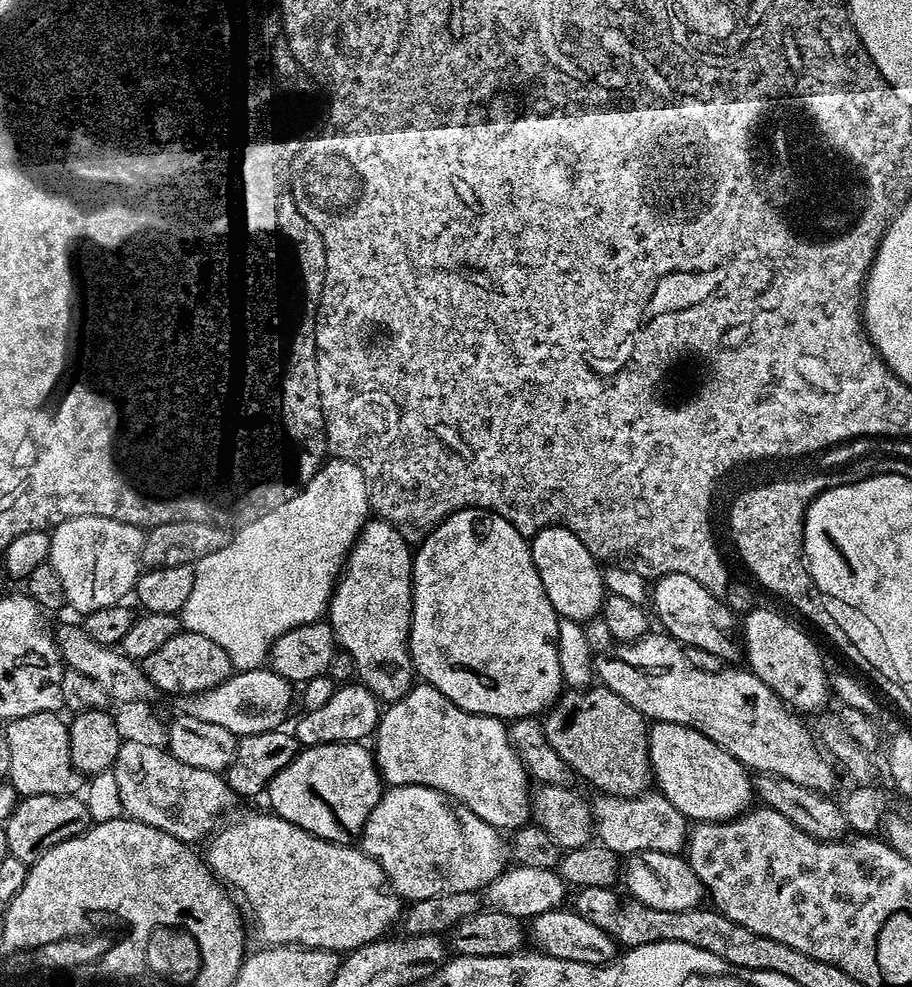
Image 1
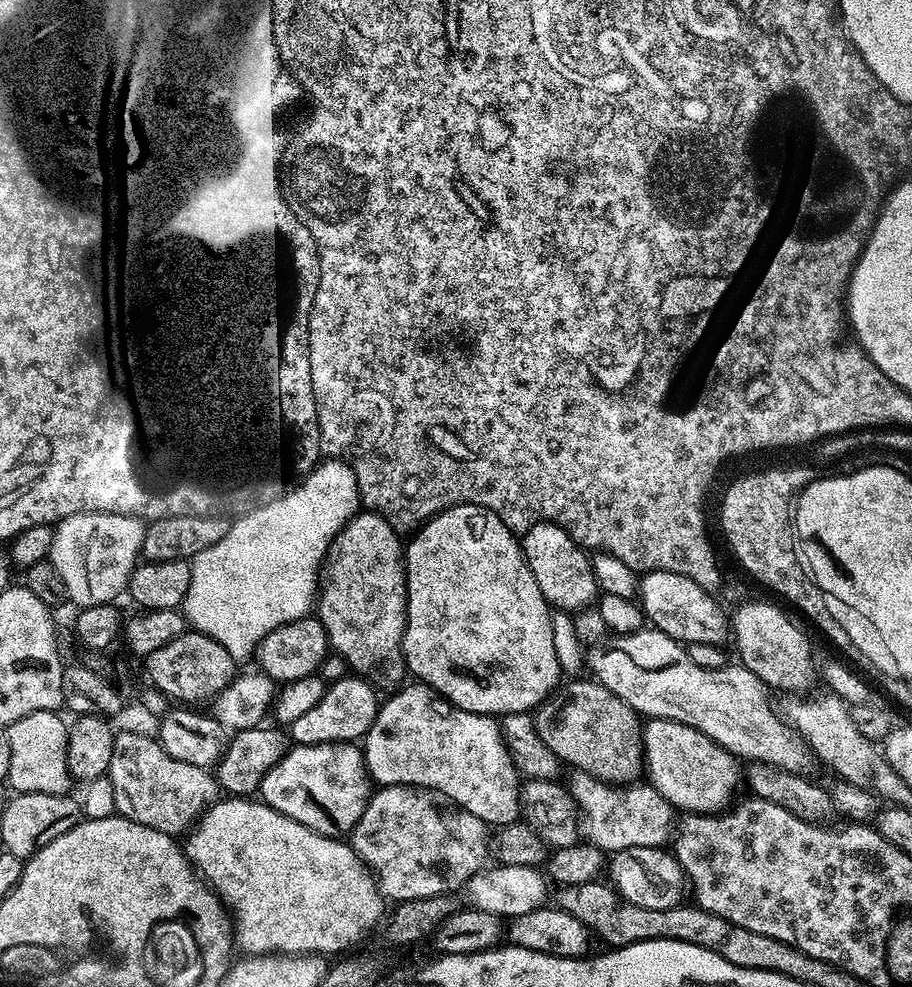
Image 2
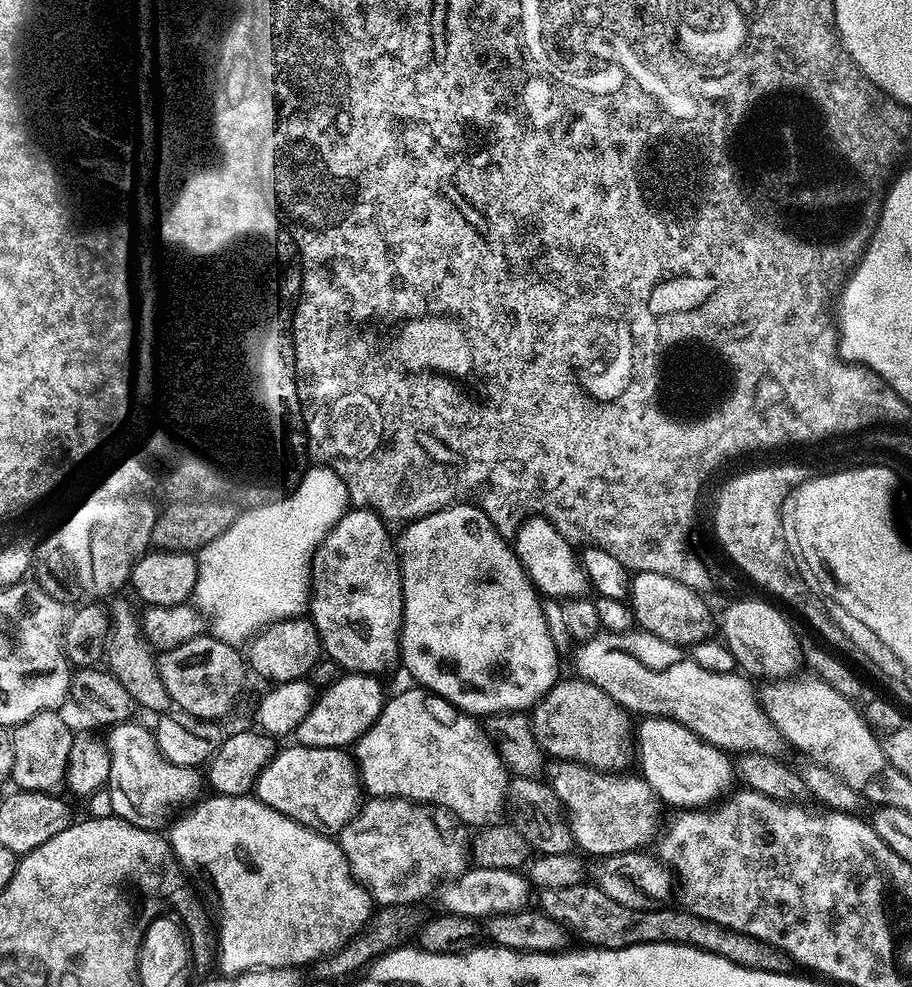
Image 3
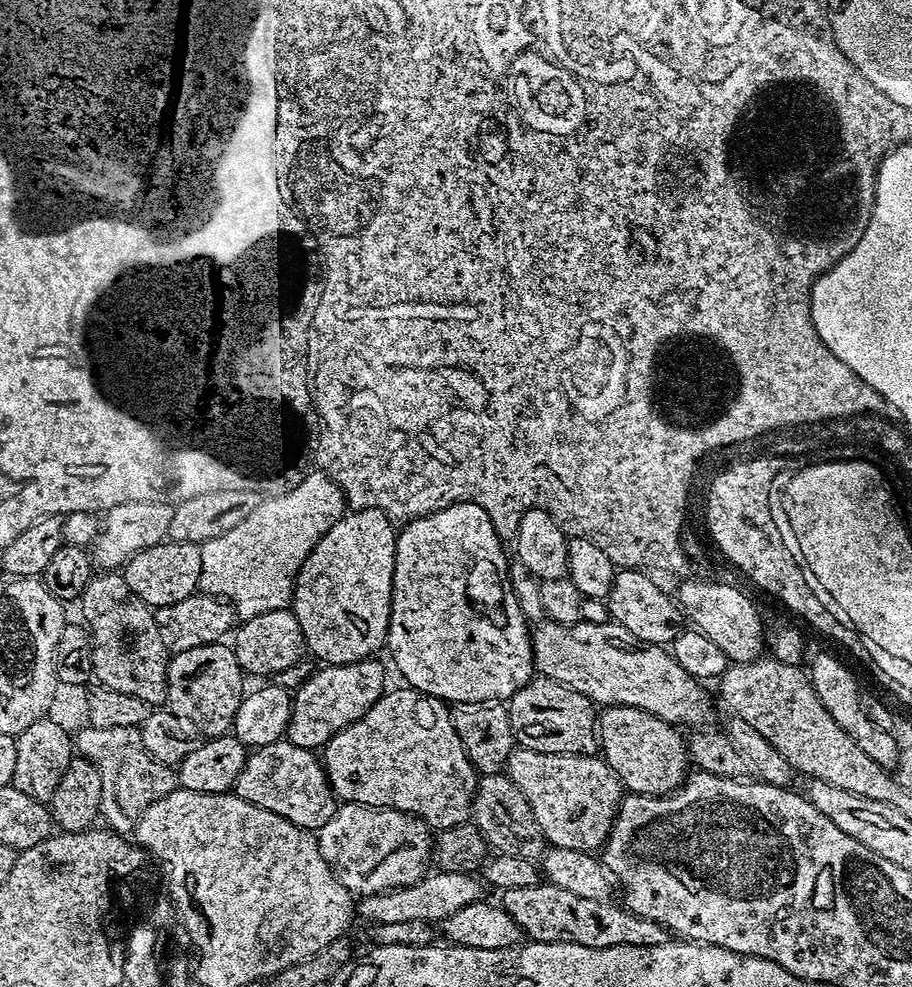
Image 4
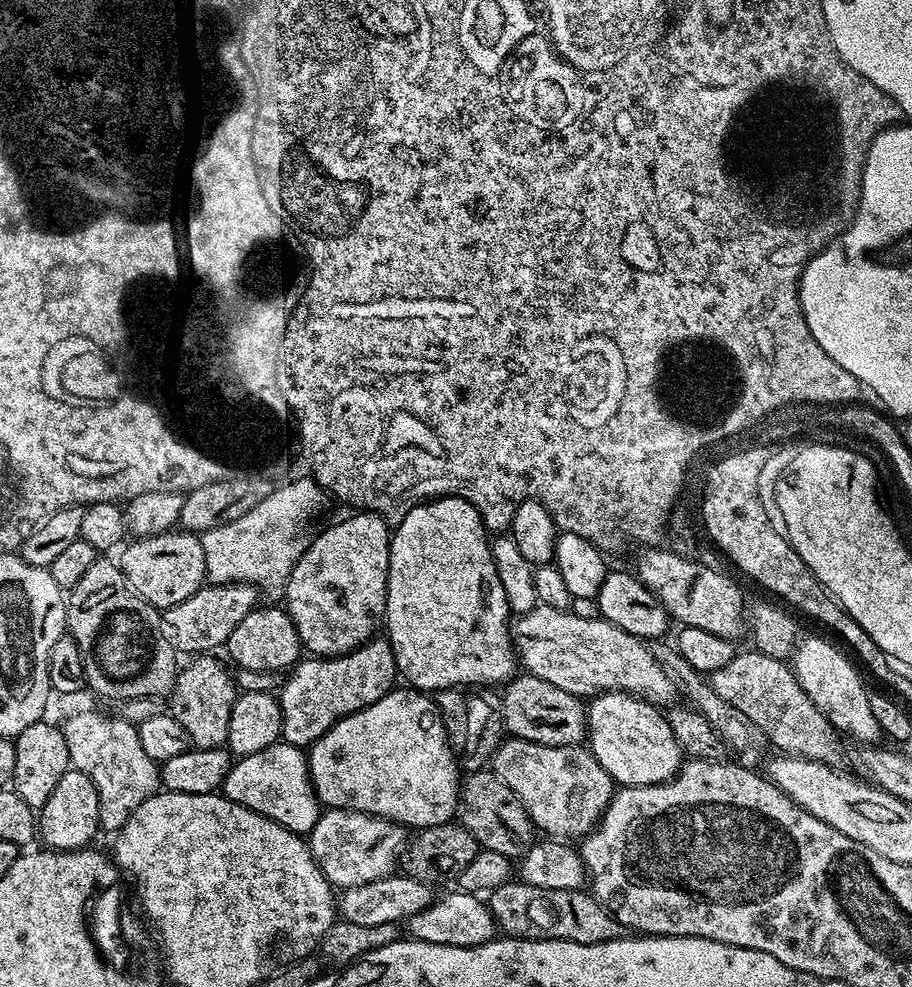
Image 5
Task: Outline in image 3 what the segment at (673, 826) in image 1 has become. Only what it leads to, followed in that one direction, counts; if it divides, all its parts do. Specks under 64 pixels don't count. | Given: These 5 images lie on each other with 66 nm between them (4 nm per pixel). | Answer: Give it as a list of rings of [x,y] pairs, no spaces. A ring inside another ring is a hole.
[[[557,760],[549,765],[547,783],[566,817],[566,827],[577,849],[589,852],[592,858],[601,858],[644,846],[640,844],[646,843],[652,832],[657,804],[652,787],[645,780],[636,774],[620,776],[624,774],[602,772],[569,760]]]

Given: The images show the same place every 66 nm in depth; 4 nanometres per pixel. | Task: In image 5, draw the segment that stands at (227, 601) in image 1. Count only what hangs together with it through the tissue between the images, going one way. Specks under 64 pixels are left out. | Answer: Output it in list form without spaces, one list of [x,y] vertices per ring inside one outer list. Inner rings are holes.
[[[292,480],[273,487],[270,498],[262,498],[250,514],[218,526],[200,536],[204,551],[204,574],[214,584],[251,584],[257,589],[283,589],[288,575],[300,560],[310,540],[304,531],[324,508],[326,493],[315,480]]]

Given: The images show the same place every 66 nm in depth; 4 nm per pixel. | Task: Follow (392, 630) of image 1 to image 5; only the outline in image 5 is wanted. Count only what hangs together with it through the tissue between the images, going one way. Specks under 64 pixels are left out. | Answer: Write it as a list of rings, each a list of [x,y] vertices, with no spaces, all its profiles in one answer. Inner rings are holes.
[[[367,510],[352,515],[356,516],[348,516],[311,537],[282,592],[301,645],[316,658],[353,652],[373,639],[386,620],[390,524],[385,517]]]

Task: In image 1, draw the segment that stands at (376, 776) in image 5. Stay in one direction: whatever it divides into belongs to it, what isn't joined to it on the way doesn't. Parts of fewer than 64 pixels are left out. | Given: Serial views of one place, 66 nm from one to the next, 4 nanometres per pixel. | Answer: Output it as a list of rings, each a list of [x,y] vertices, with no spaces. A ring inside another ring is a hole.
[[[427,682],[417,683],[400,700],[383,709],[374,733],[374,759],[385,785],[421,784],[436,788],[463,805],[490,826],[505,830],[523,828],[532,820],[532,792],[528,788],[530,773],[514,747],[505,721],[495,716],[479,716],[462,710]]]

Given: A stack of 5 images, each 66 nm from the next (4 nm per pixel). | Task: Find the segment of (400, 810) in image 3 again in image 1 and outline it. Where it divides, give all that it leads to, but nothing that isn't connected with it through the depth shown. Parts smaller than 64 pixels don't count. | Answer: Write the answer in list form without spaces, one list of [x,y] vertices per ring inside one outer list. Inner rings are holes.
[[[421,784],[391,785],[381,793],[379,802],[375,804],[374,810],[370,812],[370,817],[364,823],[364,828],[360,835],[360,848],[361,851],[364,851],[368,856],[379,862],[383,868],[383,872],[387,875],[388,883],[392,890],[401,899],[411,902],[413,900],[421,900],[422,898],[432,898],[437,894],[476,892],[486,888],[508,866],[508,846],[505,839],[503,842],[501,836],[503,835],[499,832],[499,829],[482,821],[476,814],[463,805],[453,804],[449,797],[436,788],[424,787]]]

